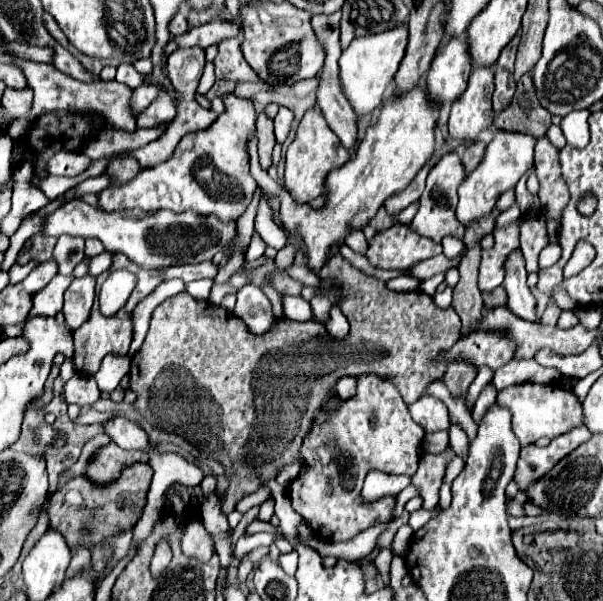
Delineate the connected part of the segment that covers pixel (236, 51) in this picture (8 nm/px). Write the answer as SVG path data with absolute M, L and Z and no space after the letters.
M229 38L219 42L219 54L215 58L215 74L217 78L223 80L259 82L259 74L255 74L255 70L251 70L251 66L247 66L243 58L239 38Z

